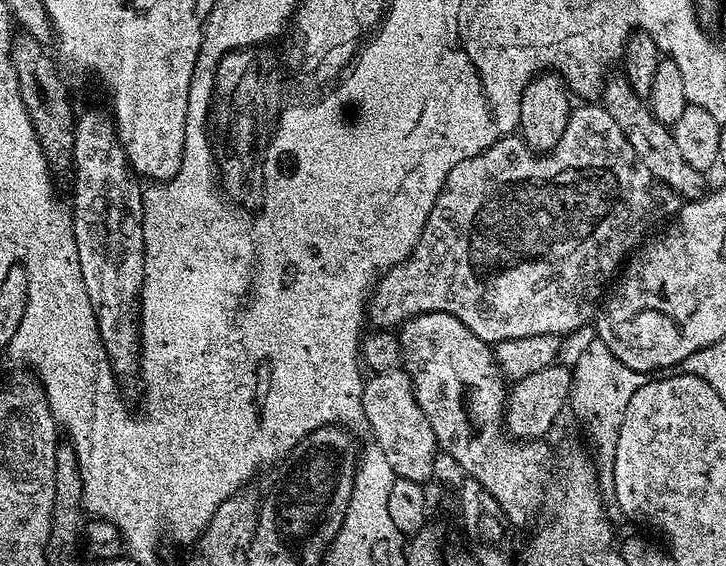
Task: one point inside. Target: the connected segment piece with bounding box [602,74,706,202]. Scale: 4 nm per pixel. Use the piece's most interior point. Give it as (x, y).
(654, 143)

